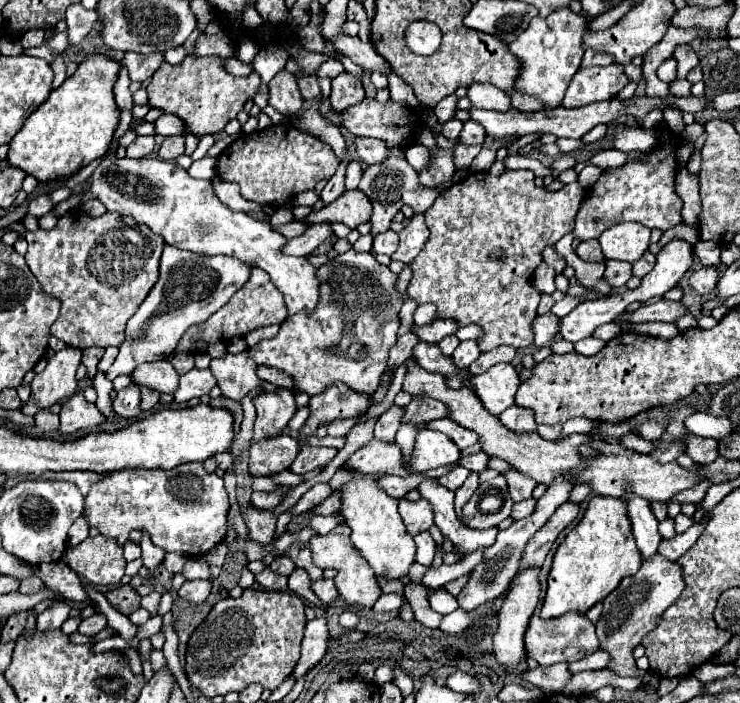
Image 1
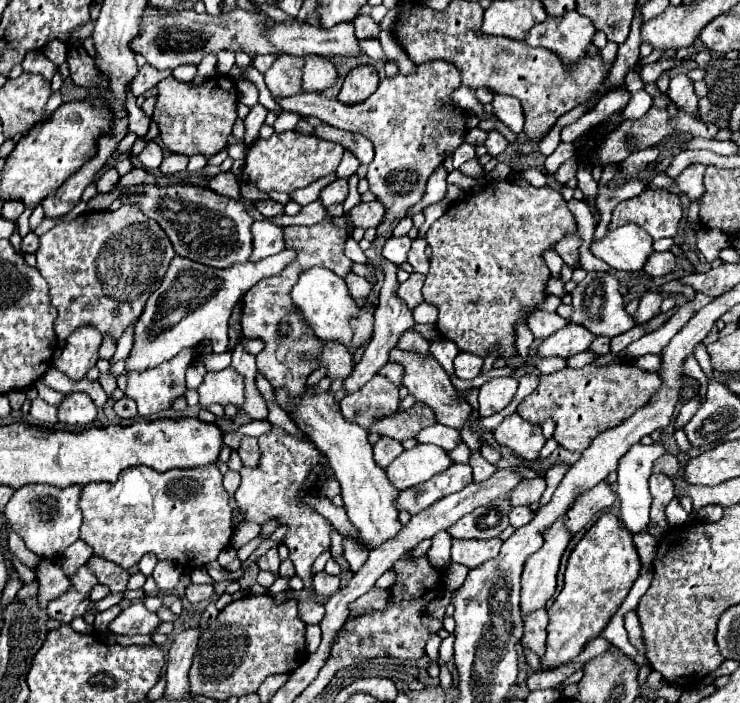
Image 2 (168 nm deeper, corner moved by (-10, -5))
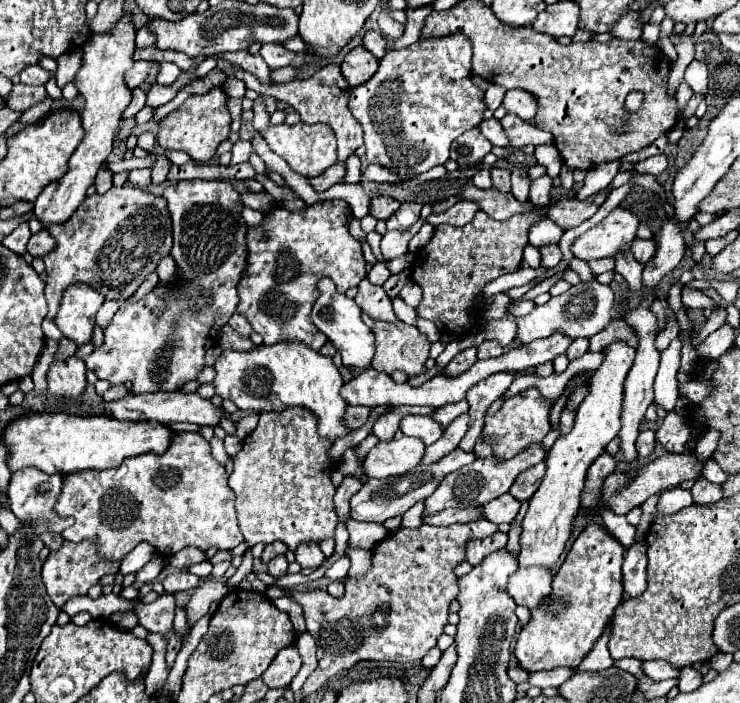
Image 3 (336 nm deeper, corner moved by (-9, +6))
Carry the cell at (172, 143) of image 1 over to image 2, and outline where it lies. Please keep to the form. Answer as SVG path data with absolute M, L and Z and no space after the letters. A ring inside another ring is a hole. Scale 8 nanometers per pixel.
M170 154L168 158L162 160L160 164L160 172L162 174L178 174L178 172L184 172L186 170L186 164L188 164L188 156L180 156L180 154Z

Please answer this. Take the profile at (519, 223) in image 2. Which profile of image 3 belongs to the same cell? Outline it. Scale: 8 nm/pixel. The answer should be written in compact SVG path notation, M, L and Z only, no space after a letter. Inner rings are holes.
M533 205L533 211L525 211L521 215L513 215L507 221L495 221L491 217L487 217L485 211L477 211L475 217L463 225L463 227L455 227L455 225L437 225L433 239L417 251L415 255L415 263L413 263L413 271L411 271L411 279L423 289L423 301L417 307L417 315L423 319L433 321L439 331L443 335L449 337L461 337L467 333L467 329L475 329L479 325L479 313L477 313L477 301L483 295L485 285L489 285L491 281L495 281L501 275L513 273L521 267L523 261L523 249L529 243L529 229L547 219L547 205L545 207L537 207Z

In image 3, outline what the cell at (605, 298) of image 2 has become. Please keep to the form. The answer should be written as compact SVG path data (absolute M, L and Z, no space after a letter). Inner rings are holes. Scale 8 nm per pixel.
M597 279L581 281L579 285L573 285L567 293L563 293L559 297L551 297L545 305L535 307L527 317L519 317L515 345L527 345L535 339L549 337L555 331L567 333L573 339L591 337L591 335L603 331L611 323L613 303L615 303L615 293L613 293L611 285L603 285Z

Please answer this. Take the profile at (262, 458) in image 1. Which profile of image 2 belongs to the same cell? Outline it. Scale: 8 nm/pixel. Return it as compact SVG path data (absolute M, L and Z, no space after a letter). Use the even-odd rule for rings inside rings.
M272 428L268 434L258 438L260 446L260 462L254 468L240 468L240 486L236 490L236 504L244 514L246 522L264 524L268 520L278 520L280 526L288 526L288 532L282 538L282 544L290 550L290 560L294 562L296 574L304 580L304 588L314 592L312 588L312 564L314 560L330 548L330 532L332 524L316 510L312 510L302 498L300 492L306 484L306 478L320 464L320 452L310 440L302 440L298 436L288 434L282 428Z

